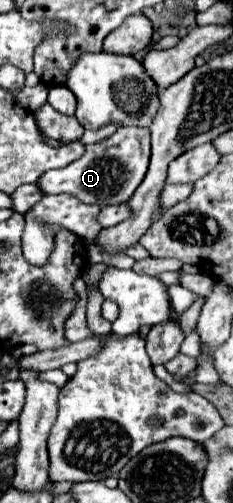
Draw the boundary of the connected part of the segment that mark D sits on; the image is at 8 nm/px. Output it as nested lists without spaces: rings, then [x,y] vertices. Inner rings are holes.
[[[125,126],[107,140],[85,146],[85,154],[65,168],[49,170],[39,178],[39,186],[45,194],[73,194],[87,204],[123,204],[131,198],[137,186],[143,182],[151,156],[149,128]]]

